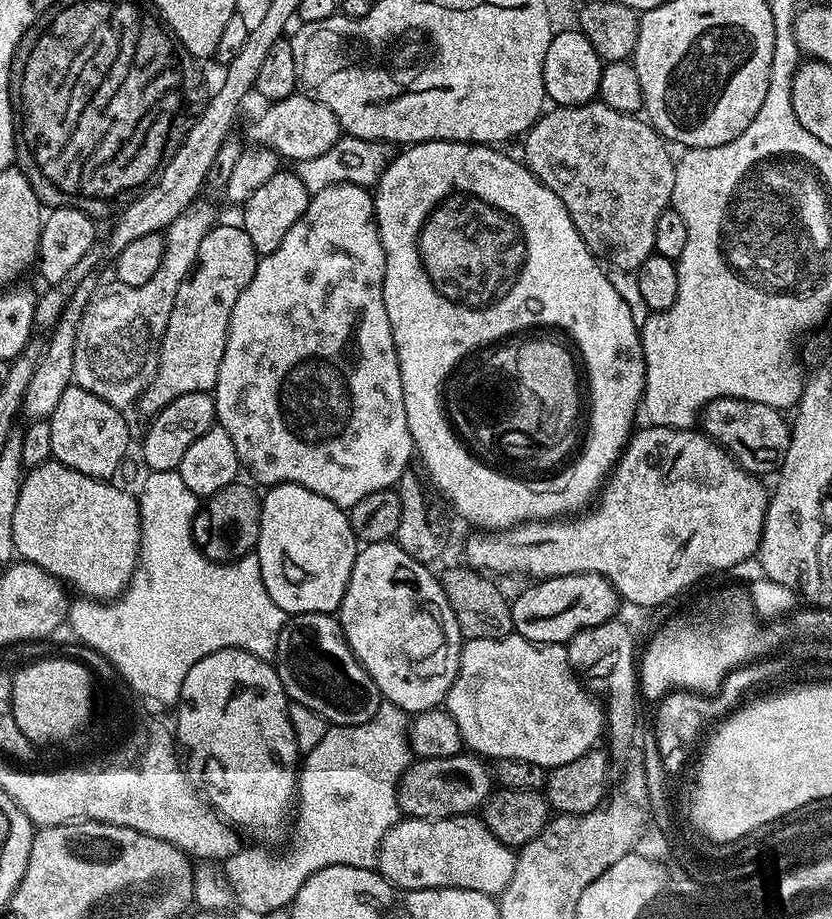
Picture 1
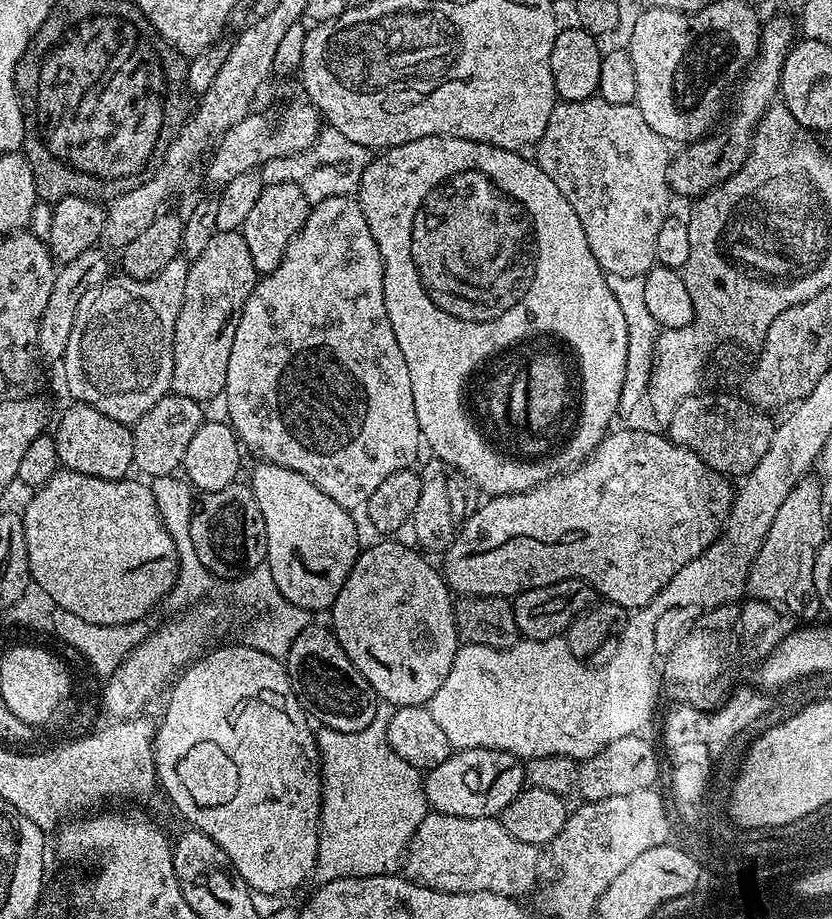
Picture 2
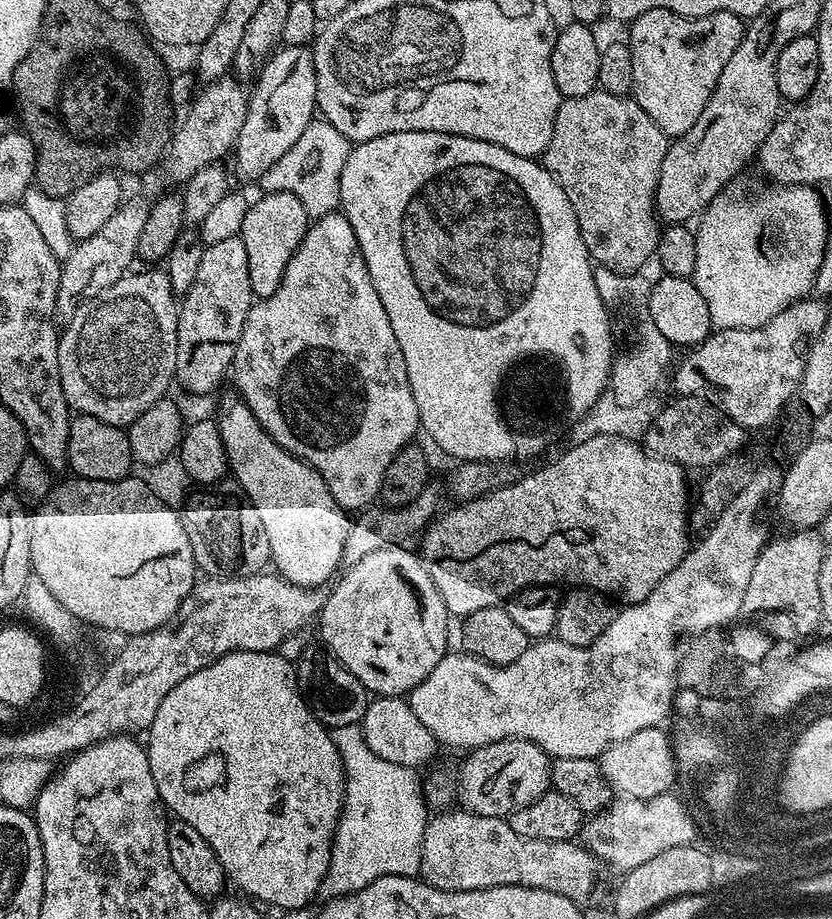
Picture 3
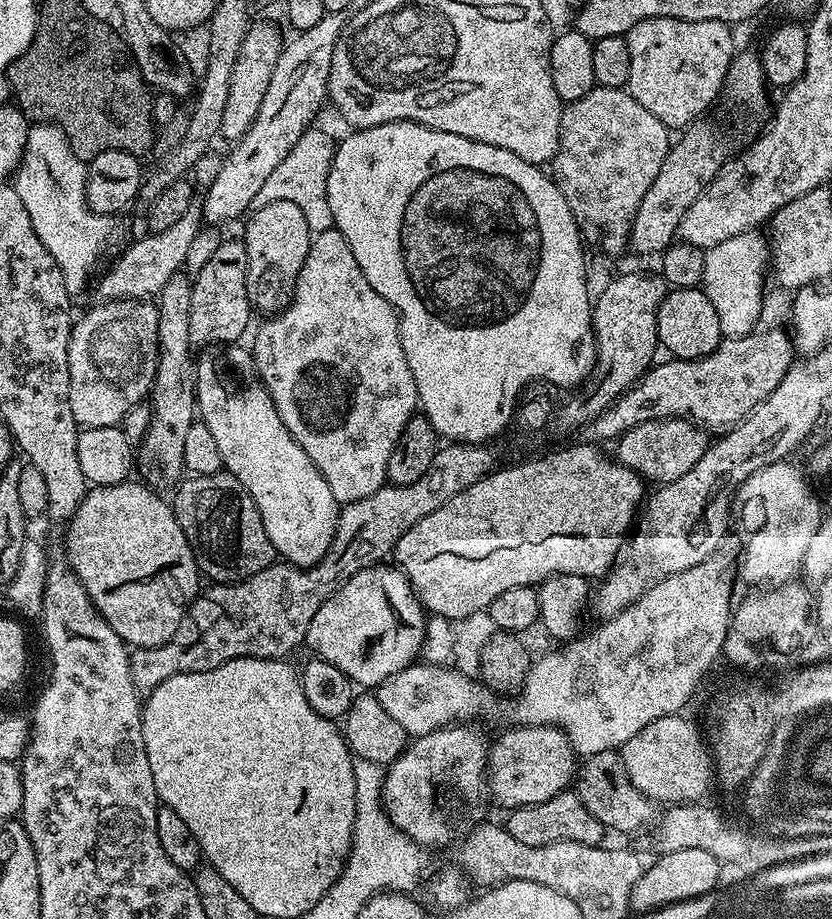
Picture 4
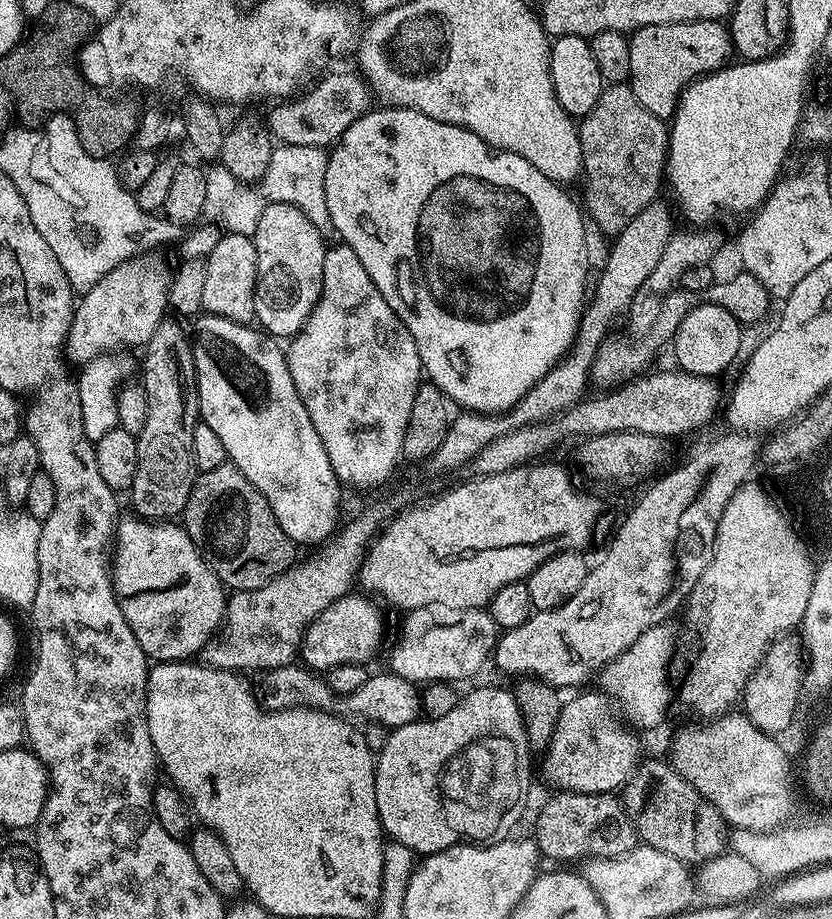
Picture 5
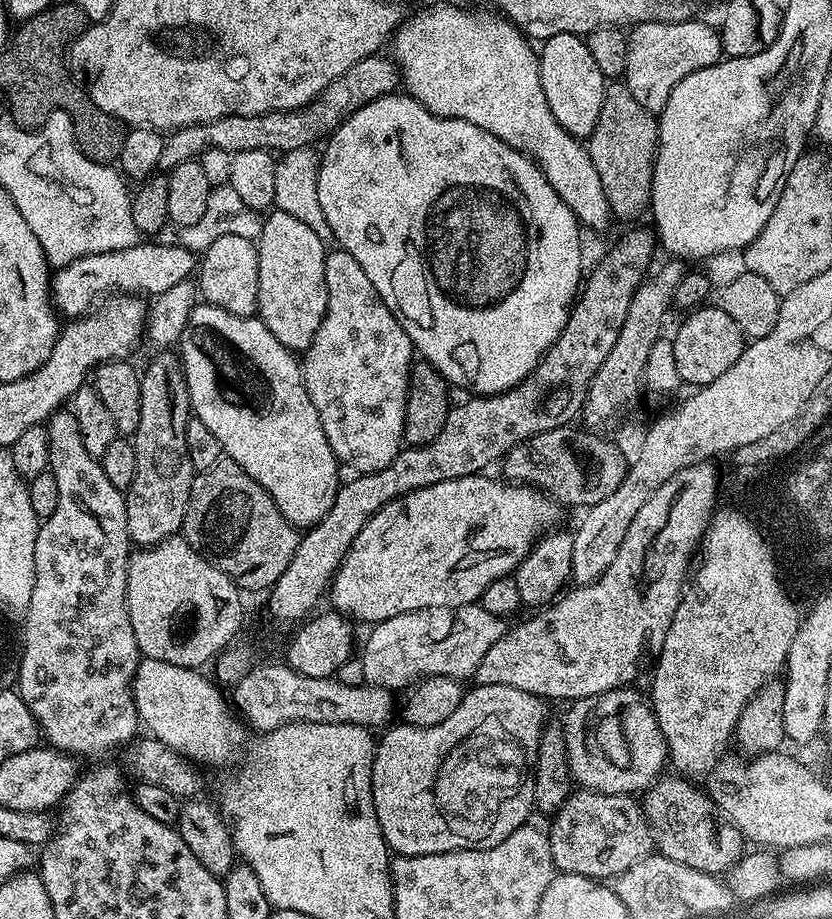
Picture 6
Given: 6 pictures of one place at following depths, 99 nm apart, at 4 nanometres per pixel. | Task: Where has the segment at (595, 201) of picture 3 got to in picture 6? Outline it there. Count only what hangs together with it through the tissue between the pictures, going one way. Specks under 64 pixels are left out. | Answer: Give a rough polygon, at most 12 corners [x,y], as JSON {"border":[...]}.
{"border":[[605,87],[586,147],[617,221],[652,199],[658,120]]}

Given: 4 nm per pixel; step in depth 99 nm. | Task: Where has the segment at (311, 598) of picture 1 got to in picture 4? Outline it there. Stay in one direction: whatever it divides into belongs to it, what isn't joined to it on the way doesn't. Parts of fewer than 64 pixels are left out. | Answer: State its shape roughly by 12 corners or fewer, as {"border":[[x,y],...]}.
{"border":[[251,351],[195,357],[195,407],[287,563],[326,554],[341,505]]}

